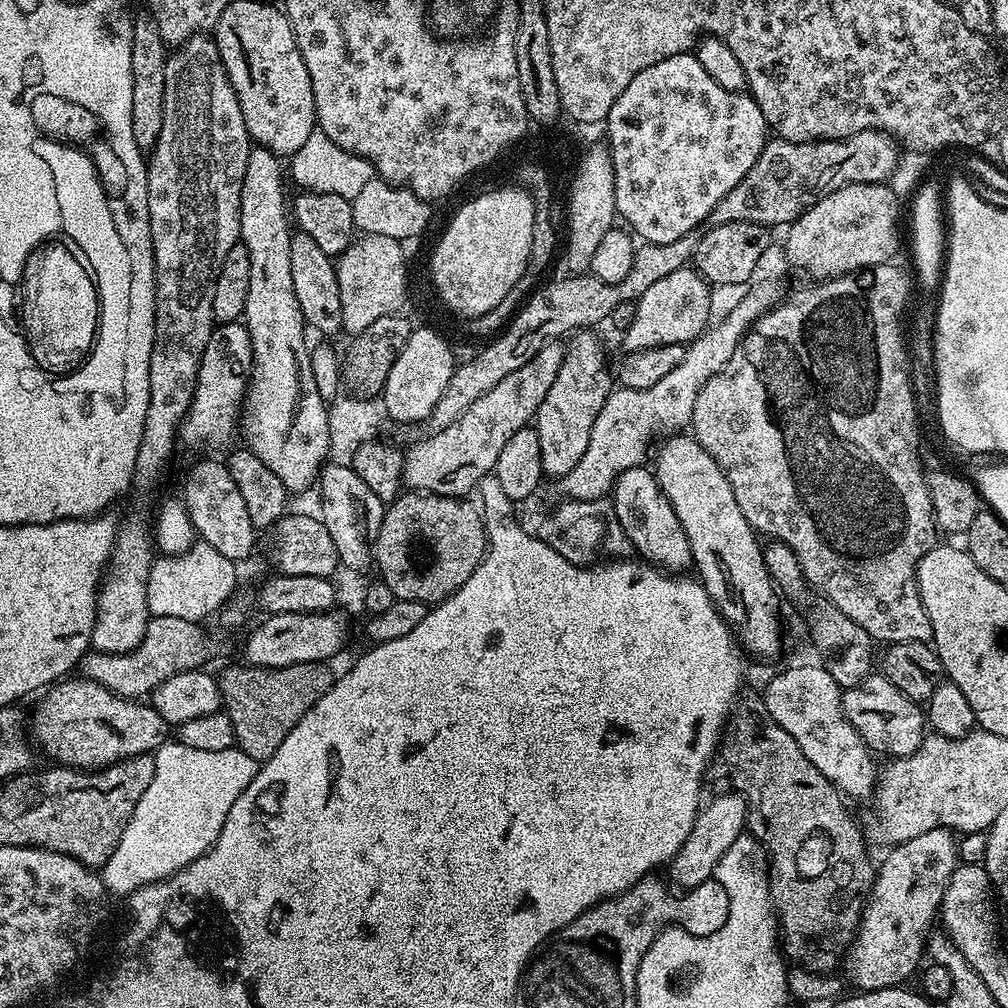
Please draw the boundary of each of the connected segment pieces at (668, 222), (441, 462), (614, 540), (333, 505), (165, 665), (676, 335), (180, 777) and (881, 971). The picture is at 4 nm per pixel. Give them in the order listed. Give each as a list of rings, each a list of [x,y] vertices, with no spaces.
[[[683,52],[674,54],[670,58],[662,58],[662,62],[654,62],[654,66],[646,66],[646,70],[642,70],[642,74],[634,74],[634,82],[630,82],[630,86],[626,86],[626,90],[622,90],[622,94],[618,94],[618,102],[614,102],[614,106],[610,106],[610,114],[606,121],[607,128],[606,147],[614,166],[616,214],[621,221],[625,220],[623,223],[645,244],[669,244],[678,242],[678,238],[683,236],[693,235],[701,227],[699,224],[711,217],[714,206],[718,206],[718,202],[722,202],[722,198],[726,198],[726,194],[730,194],[730,190],[734,190],[734,186],[738,186],[738,182],[742,182],[742,178],[746,178],[746,174],[750,174],[750,168],[758,161],[758,156],[762,154],[765,144],[770,139],[770,129],[766,118],[762,118],[762,110],[758,110],[756,101],[752,99],[751,95],[744,92],[722,90],[718,86],[718,82],[714,82],[714,78],[710,78],[710,74],[706,74],[706,70],[702,70],[702,62],[698,62],[698,58],[692,52]]]
[[[560,342],[543,344],[538,354],[526,362],[526,366],[518,366],[514,374],[506,374],[506,378],[502,378],[494,390],[486,390],[486,394],[482,394],[482,398],[465,410],[456,422],[433,431],[429,440],[407,449],[404,484],[417,492],[467,497],[468,491],[471,488],[473,491],[480,479],[495,469],[502,446],[506,446],[506,442],[510,442],[518,430],[529,427],[535,421],[538,406],[542,406],[542,398],[546,398],[546,390],[550,390],[550,386],[554,386],[554,378],[558,378],[564,350],[565,345]]]
[[[609,497],[594,500],[565,499],[536,529],[540,540],[546,541],[562,558],[581,566],[588,566],[600,559],[623,559],[632,550],[628,535],[622,529]]]
[[[325,463],[324,467],[320,470],[318,481],[320,509],[318,509],[318,512],[323,519],[326,530],[330,530],[330,539],[334,541],[334,550],[338,550],[338,558],[341,565],[345,569],[348,567],[353,568],[356,572],[360,572],[367,564],[371,565],[373,563],[376,535],[382,526],[386,504],[385,501],[378,498],[378,494],[374,494],[374,490],[370,490],[370,486],[366,486],[366,482],[362,482],[362,478],[358,478],[358,474],[351,466],[347,463],[332,463]]]
[[[152,616],[146,626],[142,642],[126,654],[106,654],[89,651],[82,661],[83,675],[87,679],[106,686],[114,694],[129,698],[147,697],[166,678],[174,678],[179,672],[191,672],[199,669],[212,655],[216,648],[204,637],[199,623],[186,618],[166,618]]]
[[[685,266],[658,278],[650,290],[646,290],[635,301],[634,322],[623,329],[625,353],[641,352],[663,344],[689,345],[709,327],[708,311],[712,308],[712,292],[707,280],[696,271],[695,267]]]
[[[169,742],[157,748],[154,755],[154,778],[150,786],[146,786],[146,794],[138,798],[138,806],[134,806],[134,814],[126,830],[122,830],[122,838],[114,854],[110,854],[102,869],[104,887],[113,897],[131,897],[142,886],[156,884],[188,868],[190,862],[199,858],[220,837],[222,822],[226,822],[230,806],[234,806],[234,802],[238,802],[238,794],[254,782],[258,767],[258,762],[239,746],[226,750],[194,750],[179,742]]]
[[[947,828],[926,830],[926,834],[918,834],[918,838],[895,845],[891,851],[875,869],[872,891],[860,914],[860,929],[842,961],[842,972],[848,975],[849,982],[856,990],[873,992],[879,988],[894,988],[903,985],[910,976],[917,975],[921,967],[920,959],[923,961],[926,956],[926,939],[930,934],[928,926],[937,919],[940,900],[946,894],[946,886],[950,886],[950,878],[958,867],[958,840]]]

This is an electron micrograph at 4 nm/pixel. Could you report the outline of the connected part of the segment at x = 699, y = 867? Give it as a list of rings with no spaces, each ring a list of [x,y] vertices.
[[[728,790],[728,793],[716,797],[709,803],[707,801],[701,807],[690,837],[683,843],[668,868],[671,878],[682,886],[681,889],[695,888],[715,875],[719,858],[726,854],[726,850],[734,844],[736,838],[743,835],[747,827],[747,813],[747,800],[734,790]]]

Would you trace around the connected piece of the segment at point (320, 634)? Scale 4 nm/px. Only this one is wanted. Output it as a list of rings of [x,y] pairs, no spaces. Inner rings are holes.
[[[339,611],[331,612],[307,612],[306,614],[271,614],[264,620],[252,633],[248,636],[248,641],[244,644],[244,656],[249,665],[253,668],[285,668],[286,666],[294,666],[295,664],[319,664],[321,662],[331,661],[331,656],[336,656],[344,648],[344,643],[348,640],[348,620],[344,616],[339,616]]]

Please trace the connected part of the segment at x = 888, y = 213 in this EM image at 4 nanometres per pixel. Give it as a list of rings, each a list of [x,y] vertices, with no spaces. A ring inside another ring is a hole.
[[[887,183],[846,185],[810,206],[787,225],[788,237],[782,240],[785,261],[805,272],[812,282],[832,280],[836,276],[847,276],[889,263],[900,248],[900,200],[888,187]]]

